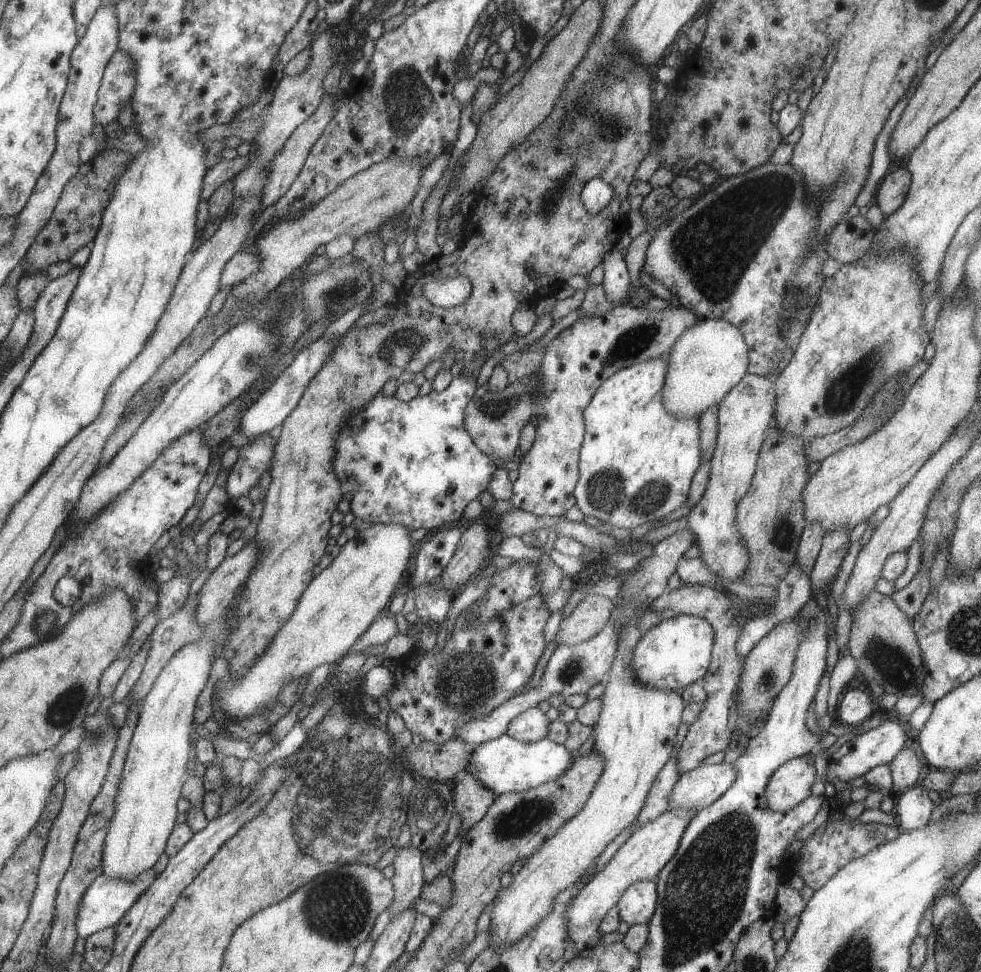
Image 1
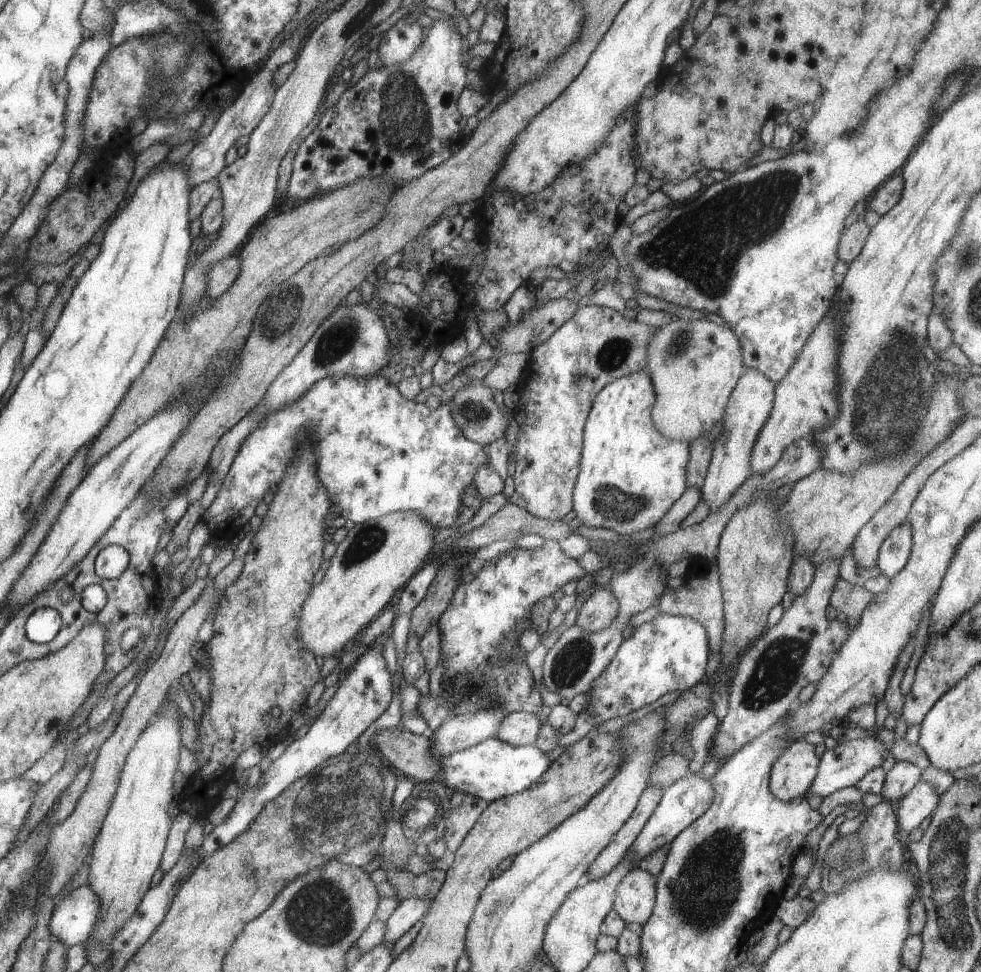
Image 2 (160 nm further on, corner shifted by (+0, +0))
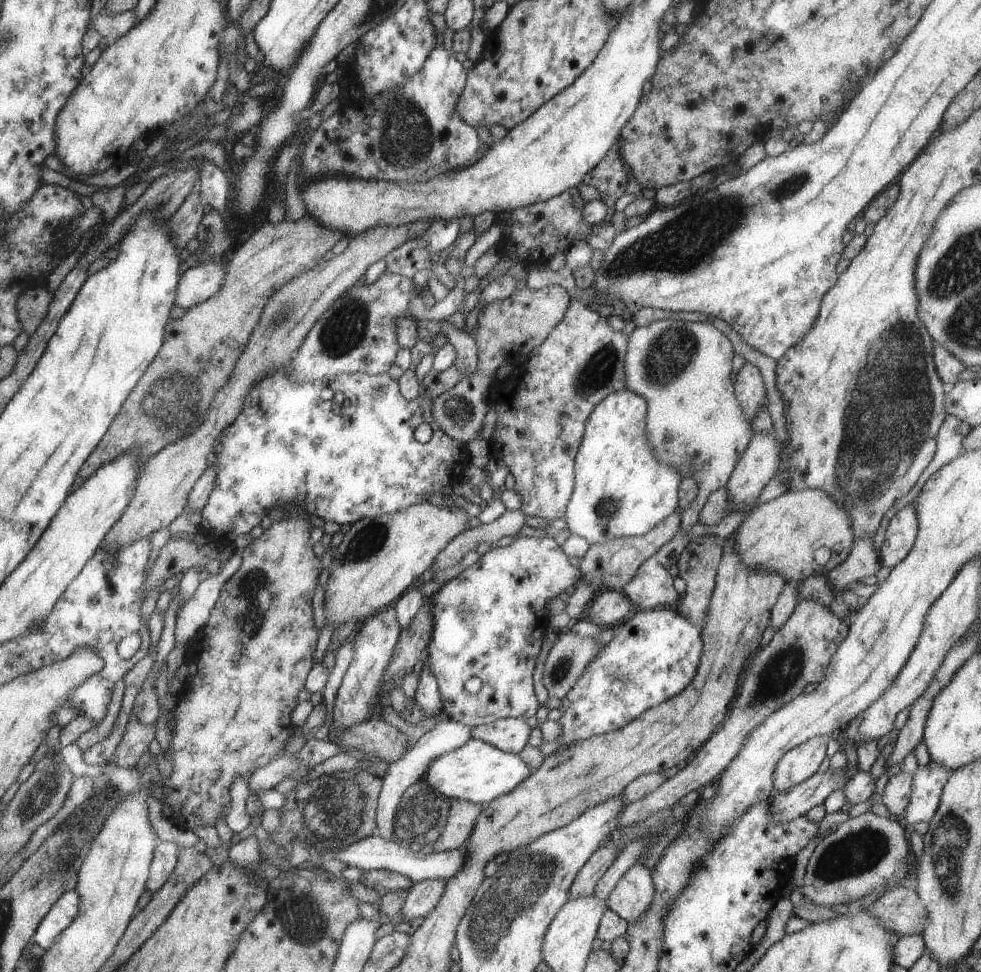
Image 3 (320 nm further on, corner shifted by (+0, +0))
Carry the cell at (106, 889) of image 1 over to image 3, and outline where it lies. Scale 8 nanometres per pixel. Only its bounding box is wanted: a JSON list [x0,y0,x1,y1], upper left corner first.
[32,890,81,951]

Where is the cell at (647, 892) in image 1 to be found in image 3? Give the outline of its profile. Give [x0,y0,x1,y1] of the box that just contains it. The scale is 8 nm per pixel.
[607,863,654,922]

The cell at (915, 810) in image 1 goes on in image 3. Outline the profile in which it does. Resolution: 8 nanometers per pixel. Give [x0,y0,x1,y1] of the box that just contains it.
[900,760,951,829]

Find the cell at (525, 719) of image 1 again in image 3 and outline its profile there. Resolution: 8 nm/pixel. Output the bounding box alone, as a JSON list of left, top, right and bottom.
[471,717,530,755]

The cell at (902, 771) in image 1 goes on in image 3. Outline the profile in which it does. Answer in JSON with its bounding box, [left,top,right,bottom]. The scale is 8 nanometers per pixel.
[880,770,913,820]

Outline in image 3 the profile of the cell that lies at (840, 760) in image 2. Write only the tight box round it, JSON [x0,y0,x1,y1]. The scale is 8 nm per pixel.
[769,765,846,823]

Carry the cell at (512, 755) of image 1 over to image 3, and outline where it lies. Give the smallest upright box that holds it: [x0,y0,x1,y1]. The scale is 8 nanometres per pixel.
[424,737,531,806]

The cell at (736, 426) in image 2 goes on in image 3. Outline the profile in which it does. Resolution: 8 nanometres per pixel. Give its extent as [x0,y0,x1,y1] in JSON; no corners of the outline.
[735,363,766,418]

